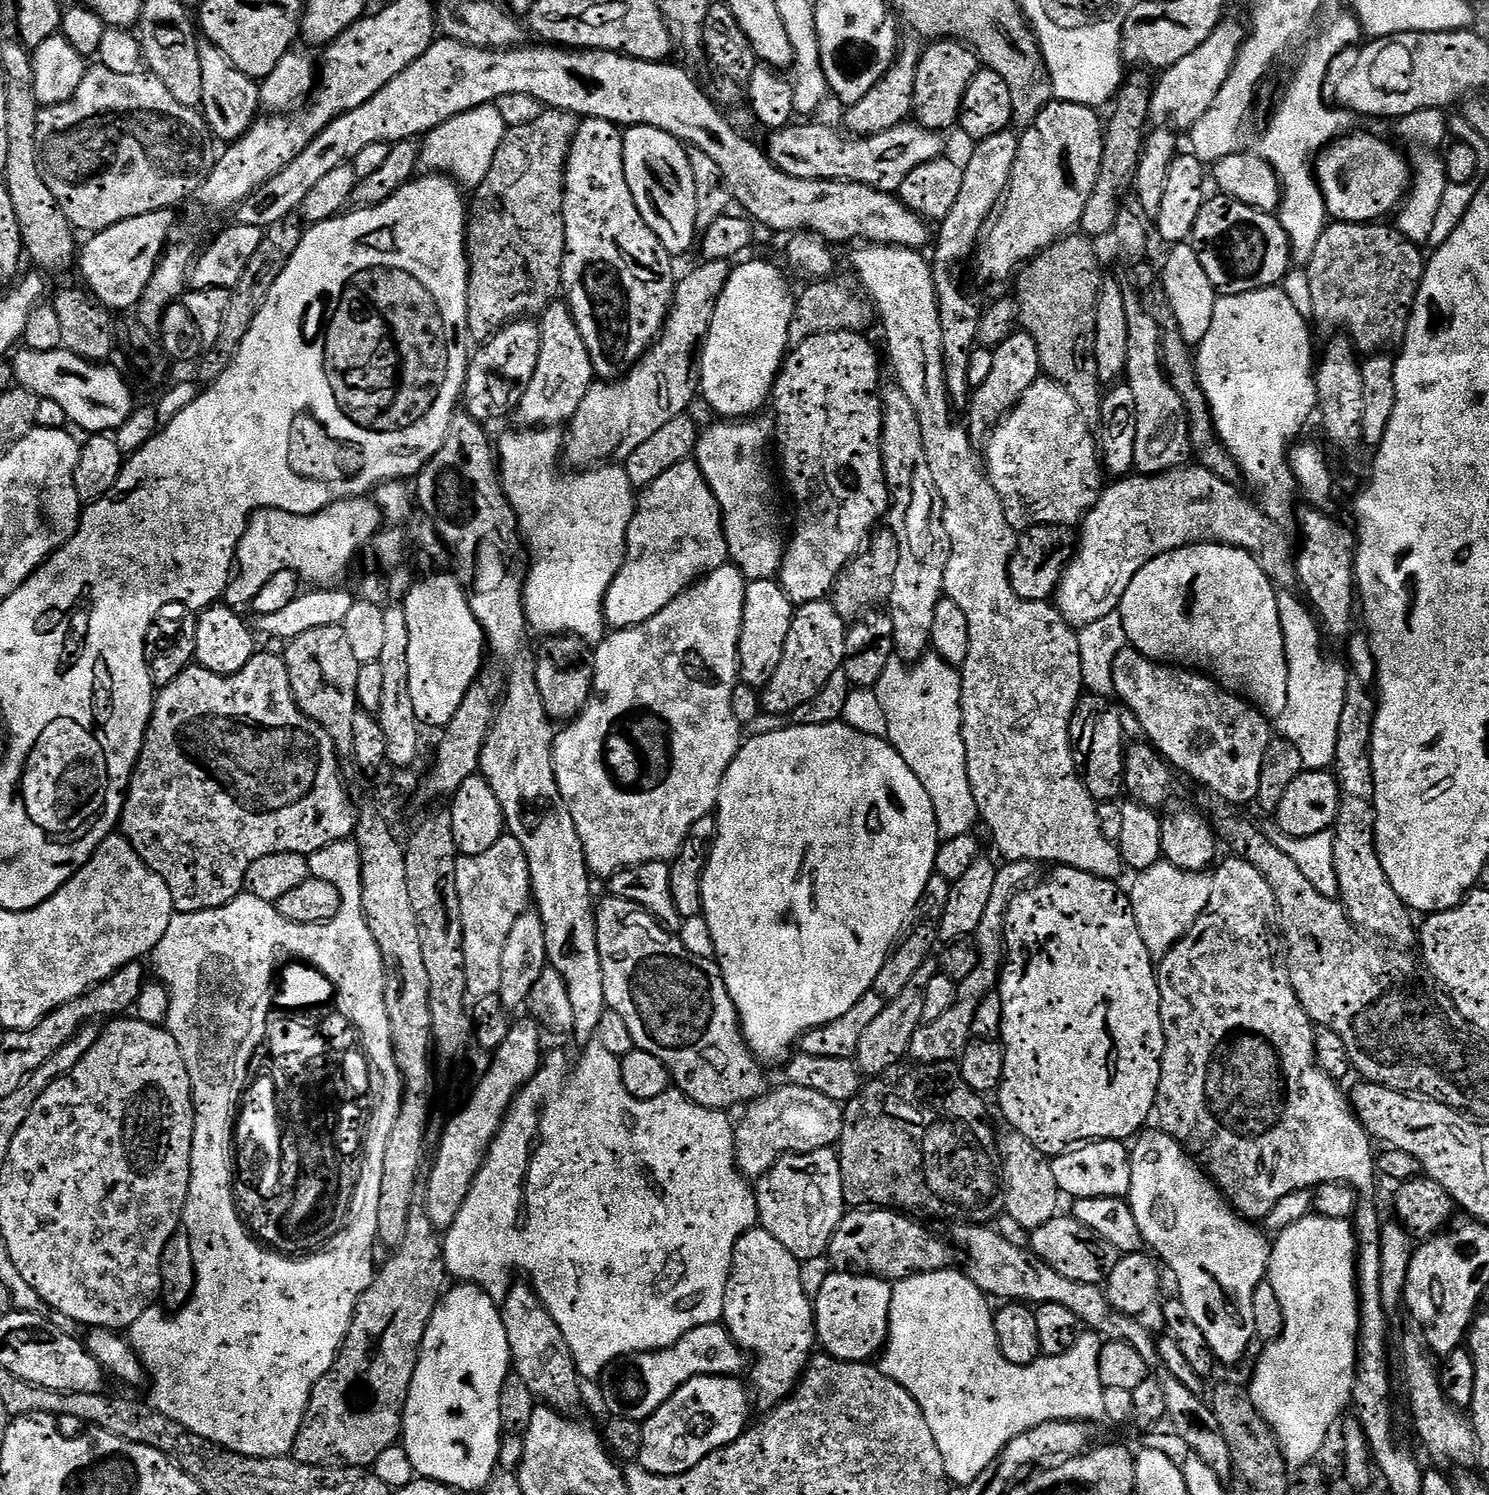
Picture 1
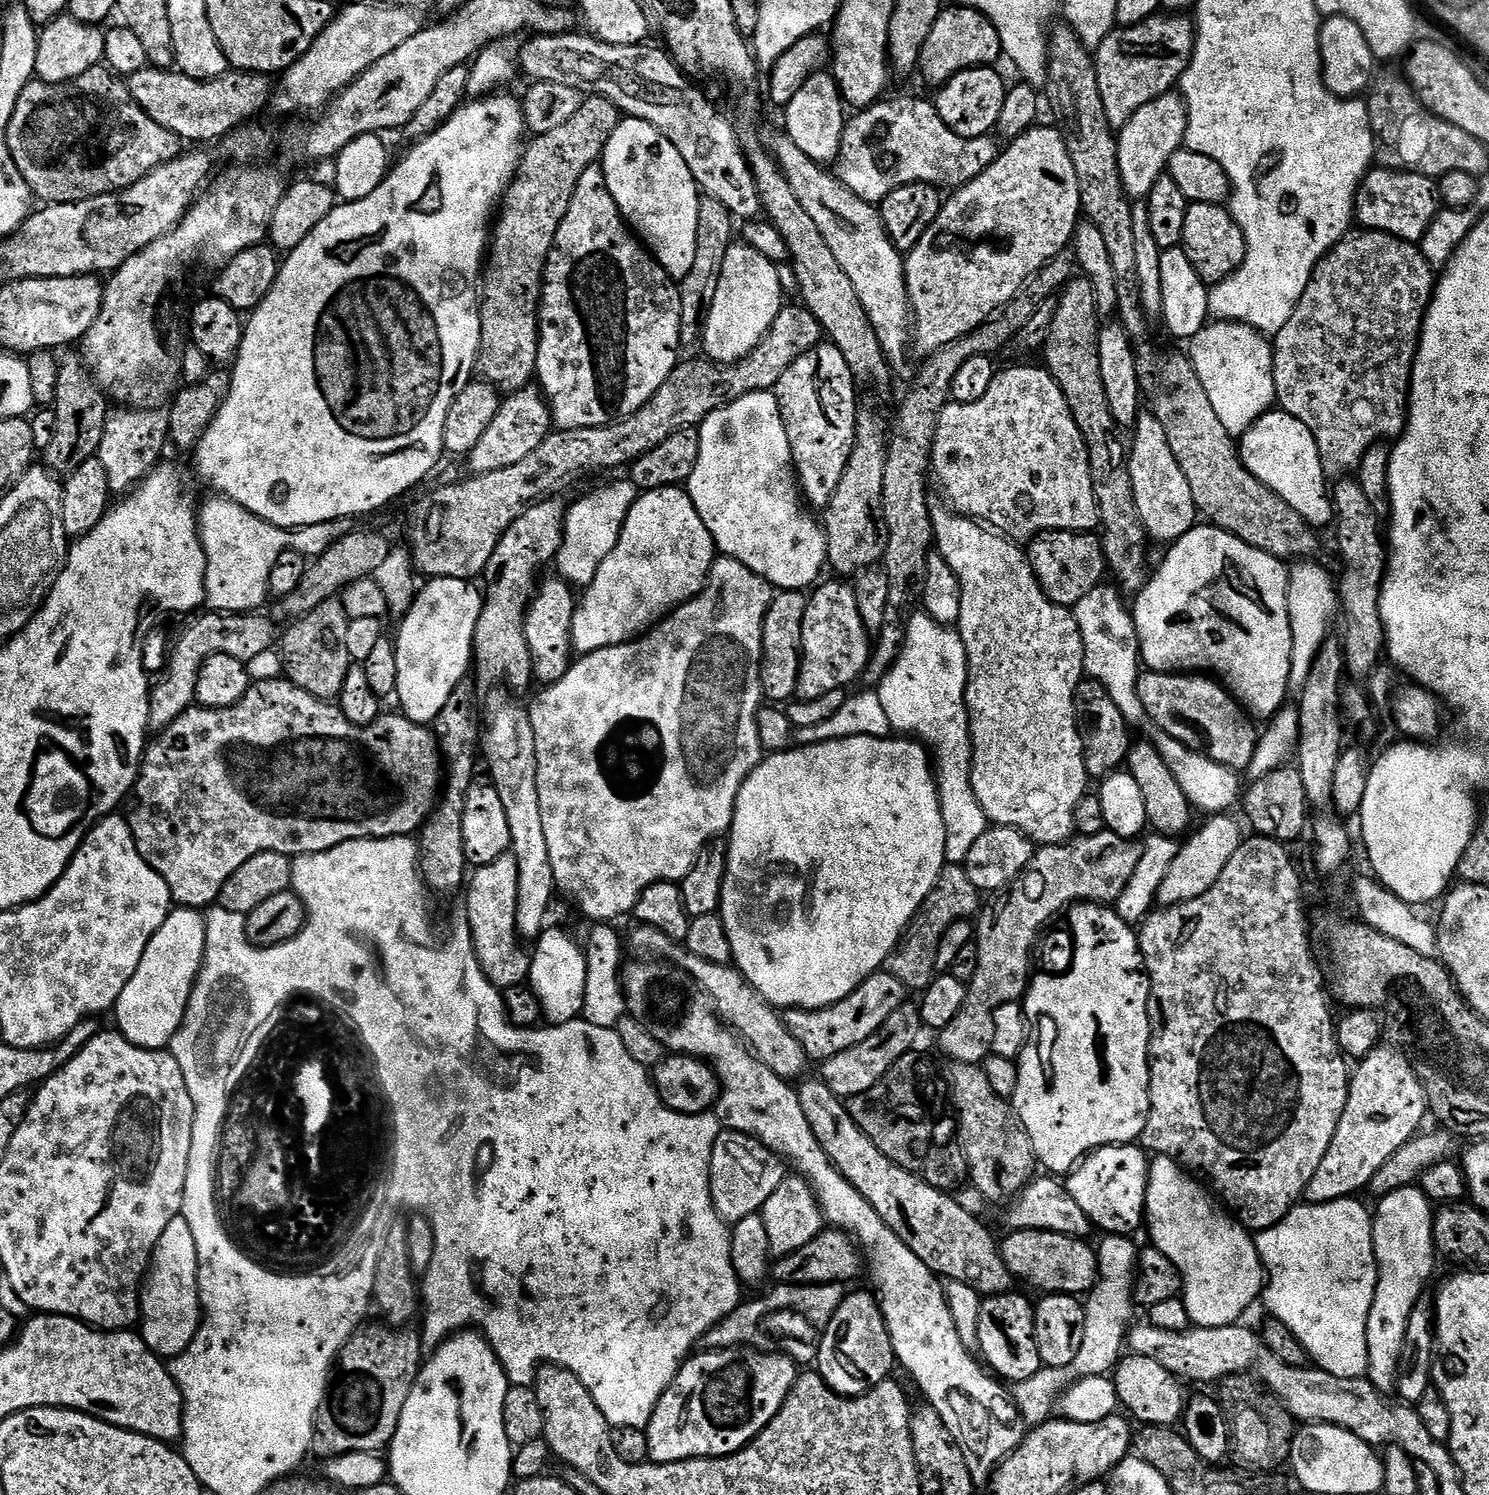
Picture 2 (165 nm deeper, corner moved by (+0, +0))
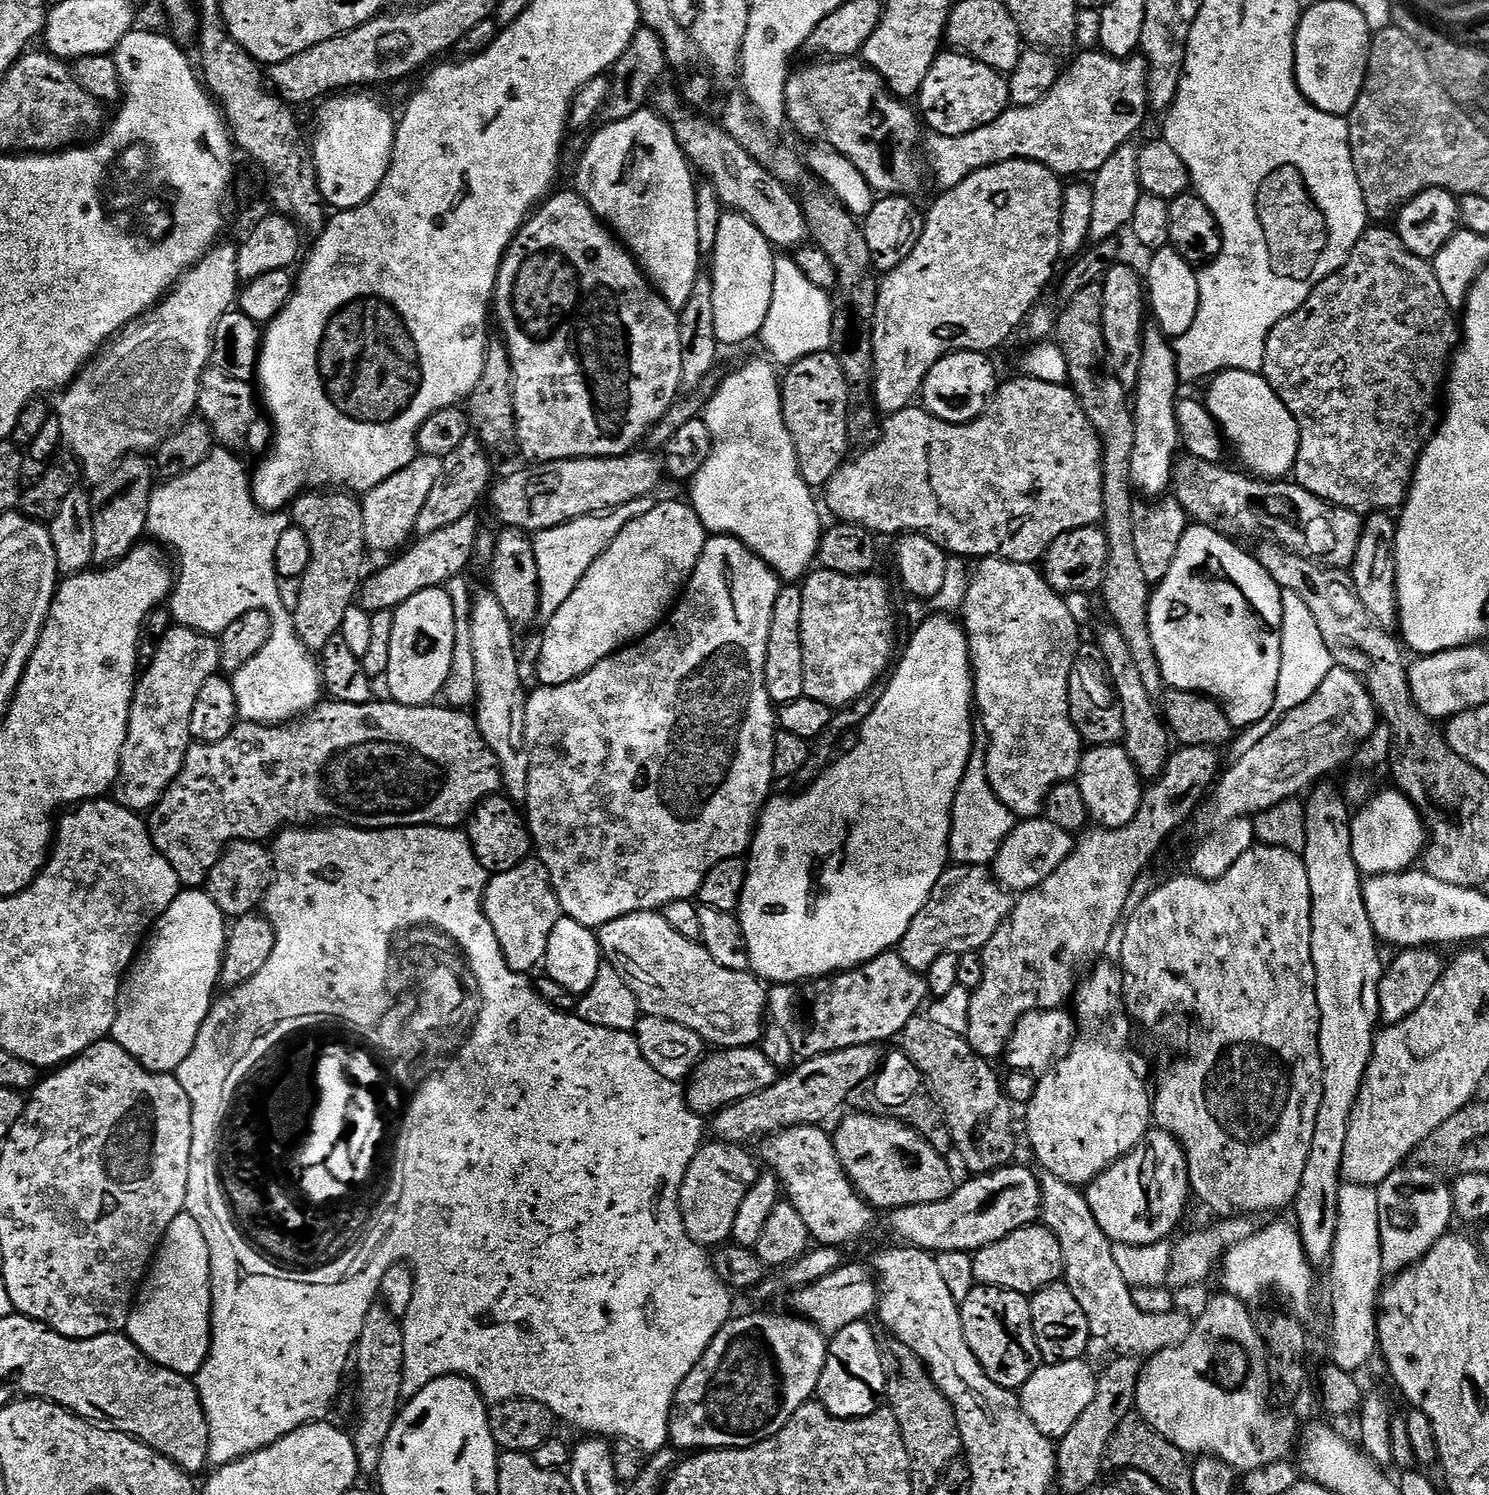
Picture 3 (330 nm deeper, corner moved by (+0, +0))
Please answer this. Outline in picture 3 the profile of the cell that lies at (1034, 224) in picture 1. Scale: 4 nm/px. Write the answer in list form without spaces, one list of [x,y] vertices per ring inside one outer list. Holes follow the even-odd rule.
[[[1007,160],[1001,164],[995,164],[989,168],[978,170],[970,174],[958,186],[941,191],[940,197],[932,204],[932,209],[927,209],[924,217],[924,229],[922,238],[918,238],[918,246],[910,250],[910,258],[902,262],[894,271],[887,273],[879,281],[878,295],[876,298],[876,323],[872,330],[872,345],[874,346],[874,366],[872,367],[872,391],[874,404],[881,413],[891,414],[900,412],[909,407],[912,400],[921,395],[926,374],[944,356],[951,352],[983,352],[992,354],[999,344],[1004,344],[1012,336],[1016,327],[1023,325],[1032,309],[1041,303],[1044,287],[1052,280],[1056,272],[1056,260],[1060,255],[1060,223],[1062,222],[1062,198],[1065,185],[1061,177],[1048,169],[1045,164],[1039,164],[1033,160]]]

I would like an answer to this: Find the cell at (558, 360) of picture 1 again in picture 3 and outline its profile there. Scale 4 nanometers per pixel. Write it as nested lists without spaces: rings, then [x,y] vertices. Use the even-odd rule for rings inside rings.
[[[469,434],[462,442],[462,446],[458,446],[458,450],[443,457],[442,474],[438,474],[438,482],[434,482],[434,490],[430,490],[430,498],[426,498],[426,506],[422,506],[422,514],[418,514],[415,530],[417,537],[429,536],[436,530],[454,526],[458,518],[473,515],[472,507],[483,496],[485,499],[490,481],[493,479],[492,464],[488,461],[488,456],[490,457],[489,449],[485,448],[475,435]]]

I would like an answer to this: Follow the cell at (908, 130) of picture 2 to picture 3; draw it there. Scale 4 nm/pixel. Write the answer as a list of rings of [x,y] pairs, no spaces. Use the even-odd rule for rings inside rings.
[[[1103,50],[1095,51],[1082,53],[1073,62],[1072,68],[1065,67],[1050,94],[1046,94],[1042,102],[1021,108],[1010,106],[994,122],[968,132],[965,136],[929,135],[928,145],[926,140],[922,152],[926,157],[927,167],[928,164],[932,167],[937,189],[947,190],[958,186],[958,182],[962,182],[970,174],[1007,160],[1033,160],[1045,164],[1061,178],[1084,178],[1087,177],[1084,176],[1087,172],[1095,174],[1119,147],[1133,139],[1132,135],[1144,124],[1144,115],[1149,115],[1150,112],[1148,61],[1143,55],[1136,54],[1128,59],[1110,56]]]

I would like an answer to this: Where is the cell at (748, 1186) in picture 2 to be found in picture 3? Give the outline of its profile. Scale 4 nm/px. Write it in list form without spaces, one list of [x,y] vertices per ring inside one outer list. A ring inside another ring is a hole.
[[[723,1142],[705,1143],[684,1175],[680,1187],[680,1212],[684,1216],[684,1229],[696,1244],[712,1250],[723,1245],[732,1235],[735,1211],[742,1194],[753,1185],[752,1160],[743,1147]]]

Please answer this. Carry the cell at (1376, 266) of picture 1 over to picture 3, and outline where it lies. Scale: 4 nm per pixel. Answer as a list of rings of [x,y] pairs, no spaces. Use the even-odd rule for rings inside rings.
[[[1376,226],[1365,231],[1360,240],[1354,246],[1348,260],[1334,274],[1330,274],[1319,286],[1306,298],[1306,302],[1294,314],[1282,318],[1274,330],[1270,330],[1266,342],[1266,354],[1264,355],[1263,377],[1268,384],[1282,398],[1286,410],[1298,422],[1300,431],[1300,445],[1296,455],[1294,480],[1310,490],[1318,498],[1322,498],[1328,504],[1337,504],[1339,508],[1345,508],[1351,512],[1367,514],[1369,512],[1391,513],[1403,505],[1408,496],[1408,488],[1412,484],[1412,475],[1416,469],[1416,463],[1420,461],[1420,453],[1423,452],[1429,436],[1436,431],[1442,412],[1432,405],[1432,379],[1443,373],[1449,367],[1450,361],[1457,351],[1462,340],[1462,332],[1458,327],[1458,320],[1454,317],[1454,310],[1446,302],[1446,294],[1438,284],[1433,265],[1429,261],[1418,258],[1418,254],[1410,254],[1400,237],[1391,231],[1383,232],[1383,227]]]

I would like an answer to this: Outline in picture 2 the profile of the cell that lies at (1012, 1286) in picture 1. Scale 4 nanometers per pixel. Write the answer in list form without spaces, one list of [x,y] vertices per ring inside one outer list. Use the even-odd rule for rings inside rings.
[[[808,1079],[799,1081],[796,1093],[798,1102],[802,1102],[802,1114],[806,1114],[806,1122],[810,1122],[814,1138],[818,1138],[818,1146],[826,1150],[826,1158],[830,1158],[830,1162],[840,1171],[842,1178],[846,1178],[850,1186],[854,1186],[854,1190],[858,1190],[858,1194],[862,1194],[862,1198],[866,1198],[866,1202],[874,1206],[874,1214],[882,1218],[884,1225],[894,1230],[894,1234],[898,1234],[898,1238],[902,1238],[902,1242],[906,1242],[906,1246],[910,1246],[910,1250],[914,1250],[914,1254],[918,1254],[918,1258],[922,1258],[922,1262],[926,1262],[926,1266],[930,1266],[930,1270],[945,1281],[962,1282],[984,1298],[1001,1296],[1003,1292],[1013,1291],[1014,1278],[1002,1258],[997,1237],[992,1237],[991,1230],[983,1224],[985,1221],[962,1210],[955,1195],[949,1194],[943,1188],[930,1186],[922,1178],[910,1174],[910,1170],[890,1162],[890,1158],[886,1158],[886,1154],[882,1154],[882,1150],[878,1150],[878,1146],[874,1146],[874,1142],[866,1138],[866,1134],[854,1122],[854,1118],[850,1118],[847,1103],[836,1096],[834,1090],[830,1090],[830,1086],[826,1086],[823,1080]]]

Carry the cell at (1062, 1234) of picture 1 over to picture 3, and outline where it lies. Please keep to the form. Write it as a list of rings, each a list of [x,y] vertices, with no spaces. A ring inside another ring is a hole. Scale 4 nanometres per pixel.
[[[1029,1226],[1006,1234],[998,1242],[980,1249],[972,1256],[974,1281],[986,1288],[1005,1288],[1011,1292],[1035,1294],[1064,1275],[1064,1255],[1058,1238],[1043,1226]]]

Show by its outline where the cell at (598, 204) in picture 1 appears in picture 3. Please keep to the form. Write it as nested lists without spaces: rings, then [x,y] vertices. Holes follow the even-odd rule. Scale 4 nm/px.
[[[579,191],[560,192],[549,195],[529,215],[524,225],[520,227],[519,232],[512,240],[511,246],[504,253],[504,261],[500,264],[500,273],[496,275],[496,290],[494,293],[494,316],[500,319],[500,332],[505,344],[508,346],[508,357],[512,363],[512,385],[514,386],[514,414],[516,415],[516,439],[518,441],[518,449],[525,456],[525,461],[531,462],[533,465],[549,464],[555,460],[581,460],[582,458],[590,458],[591,456],[625,456],[627,452],[633,451],[637,447],[639,440],[643,441],[651,432],[654,424],[663,421],[665,414],[672,409],[673,404],[677,403],[678,397],[681,395],[682,389],[680,379],[682,378],[682,342],[678,342],[678,326],[680,325],[680,317],[677,309],[669,306],[667,302],[661,298],[660,293],[653,288],[648,277],[644,275],[644,271],[640,269],[640,265],[635,256],[624,247],[621,241],[617,240],[615,235],[610,231],[604,221],[599,220],[594,214],[592,207],[586,202],[586,198],[582,198]]]

